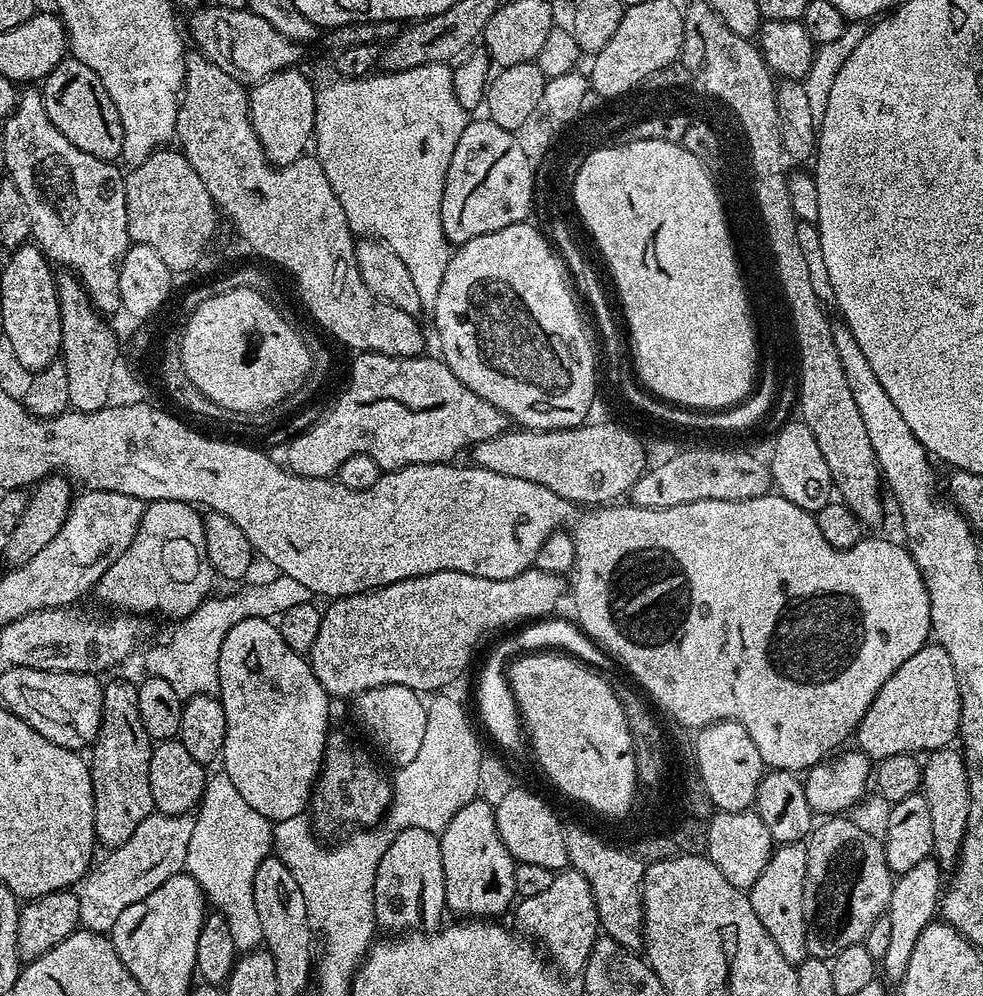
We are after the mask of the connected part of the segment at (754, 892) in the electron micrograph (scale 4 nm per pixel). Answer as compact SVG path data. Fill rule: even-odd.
M803 843L781 844L775 849L774 859L754 886L747 893L747 898L754 906L754 914L758 914L758 922L766 926L766 934L774 938L774 946L782 950L782 958L786 958L793 966L808 959L806 946L806 918L804 917L804 883L806 882L806 866L808 850Z

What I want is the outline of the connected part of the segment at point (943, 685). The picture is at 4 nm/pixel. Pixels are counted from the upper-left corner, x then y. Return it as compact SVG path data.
M935 642L924 644L918 654L898 666L870 710L859 718L860 729L854 732L854 740L856 736L859 751L876 762L903 752L927 754L949 747L960 730L960 683L950 654Z

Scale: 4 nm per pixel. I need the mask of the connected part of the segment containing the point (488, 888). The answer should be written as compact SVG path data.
M483 798L471 800L450 820L443 832L439 833L444 875L444 902L447 911L457 912L460 918L500 918L504 911L513 907L517 899L515 890L515 868L510 850L502 842L496 829L496 810Z

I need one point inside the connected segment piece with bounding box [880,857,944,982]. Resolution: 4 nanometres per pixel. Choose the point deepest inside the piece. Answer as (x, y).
(914, 897)

